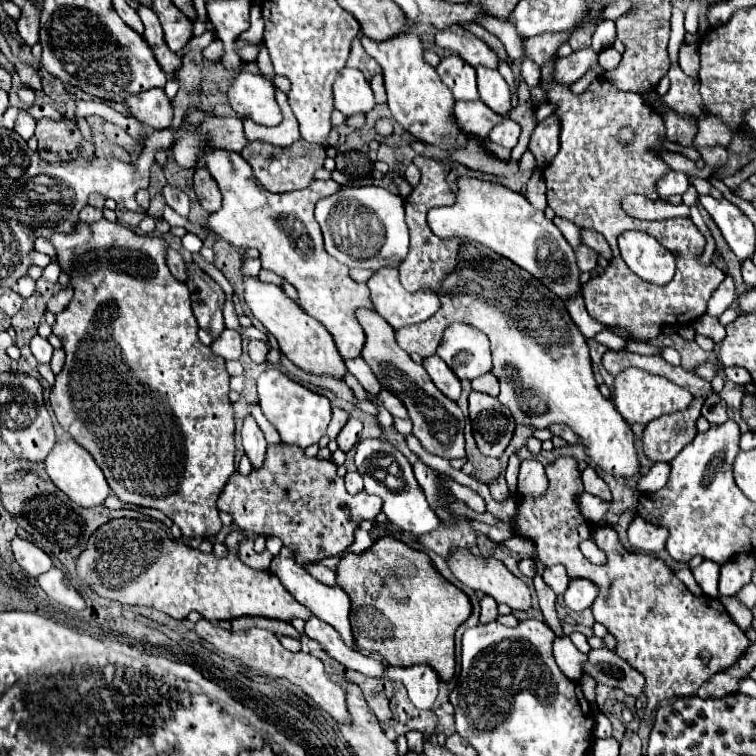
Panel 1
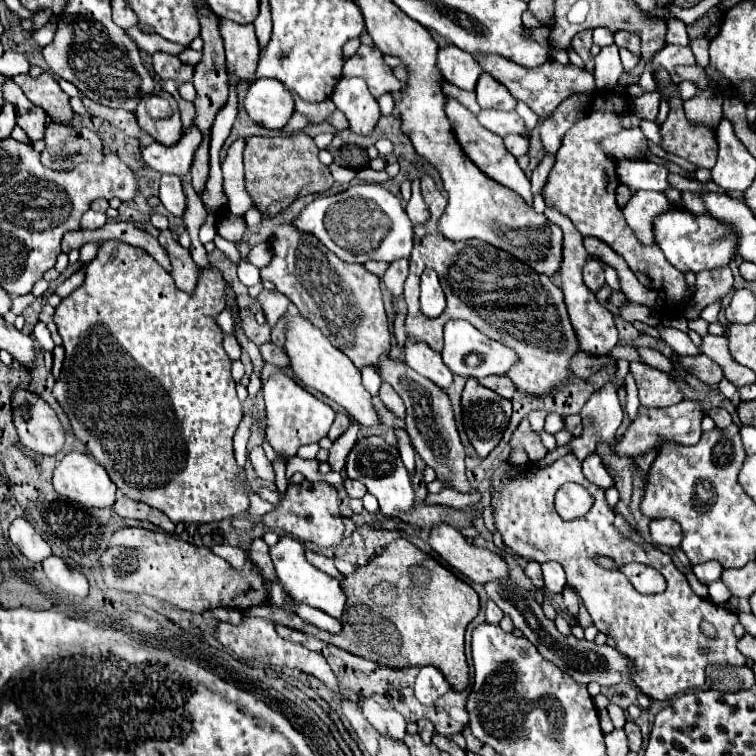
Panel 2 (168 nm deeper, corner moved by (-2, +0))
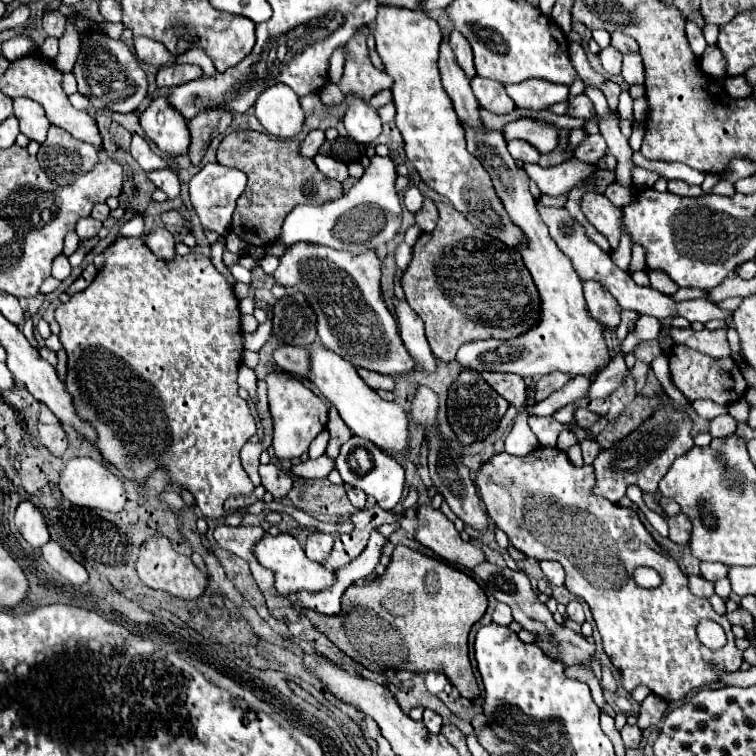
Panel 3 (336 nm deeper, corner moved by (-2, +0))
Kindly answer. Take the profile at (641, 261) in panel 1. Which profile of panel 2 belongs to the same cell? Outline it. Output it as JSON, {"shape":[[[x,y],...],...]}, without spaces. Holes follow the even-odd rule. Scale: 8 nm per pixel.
{"shape":[[[668,208],[654,218],[654,240],[664,250],[666,260],[680,272],[712,270],[728,266],[736,256],[736,232],[724,220],[712,220],[708,214],[692,214],[688,210]]]}

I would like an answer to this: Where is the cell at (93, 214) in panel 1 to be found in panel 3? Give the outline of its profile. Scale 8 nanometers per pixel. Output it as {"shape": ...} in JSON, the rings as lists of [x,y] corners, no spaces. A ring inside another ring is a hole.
{"shape":[[[86,216],[86,218],[80,218],[78,224],[76,224],[76,234],[80,238],[92,238],[98,234],[98,230],[102,228],[102,222],[92,218],[92,216]]]}

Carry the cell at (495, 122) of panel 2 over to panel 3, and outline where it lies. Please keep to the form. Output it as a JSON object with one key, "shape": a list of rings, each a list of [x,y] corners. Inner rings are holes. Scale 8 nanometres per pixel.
{"shape":[[[518,118],[514,122],[504,124],[502,134],[504,134],[506,140],[514,140],[514,138],[526,140],[534,148],[538,148],[540,152],[554,150],[556,148],[556,140],[558,140],[558,134],[556,134],[556,130],[552,126],[540,124],[540,122],[530,120],[530,118]]]}

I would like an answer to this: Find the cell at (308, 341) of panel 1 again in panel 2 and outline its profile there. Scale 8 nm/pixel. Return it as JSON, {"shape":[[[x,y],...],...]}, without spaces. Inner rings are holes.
{"shape":[[[288,312],[286,318],[288,318],[286,354],[290,356],[292,370],[302,380],[302,384],[306,388],[318,390],[324,396],[328,396],[330,400],[334,400],[338,406],[342,406],[348,412],[348,416],[352,420],[356,420],[356,424],[360,424],[360,426],[378,426],[380,420],[378,420],[378,414],[374,410],[372,396],[362,386],[360,370],[352,364],[352,360],[348,356],[344,356],[338,348],[334,348],[326,340],[326,336],[316,326],[312,326],[306,318],[302,318],[300,314],[290,314]]]}

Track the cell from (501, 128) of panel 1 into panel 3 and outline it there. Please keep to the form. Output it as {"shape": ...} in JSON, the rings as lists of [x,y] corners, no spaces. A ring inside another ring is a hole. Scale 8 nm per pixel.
{"shape":[[[510,140],[508,152],[512,154],[512,158],[516,158],[520,162],[538,162],[538,156],[540,156],[538,150],[524,140]]]}

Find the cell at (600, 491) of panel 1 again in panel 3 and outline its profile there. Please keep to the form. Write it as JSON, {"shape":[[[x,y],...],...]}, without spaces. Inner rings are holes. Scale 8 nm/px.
{"shape":[[[584,440],[580,442],[580,448],[582,448],[582,456],[584,456],[584,464],[592,464],[600,452],[600,444],[598,442],[592,442],[592,440]]]}

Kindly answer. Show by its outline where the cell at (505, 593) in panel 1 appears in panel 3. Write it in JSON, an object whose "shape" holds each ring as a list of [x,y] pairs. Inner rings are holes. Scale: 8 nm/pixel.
{"shape":[[[418,506],[418,530],[416,540],[438,554],[442,560],[474,570],[478,564],[486,562],[486,554],[460,538],[454,524],[430,506]]]}

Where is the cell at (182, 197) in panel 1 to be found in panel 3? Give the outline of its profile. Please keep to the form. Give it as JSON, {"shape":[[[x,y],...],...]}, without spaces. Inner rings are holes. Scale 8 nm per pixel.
{"shape":[[[156,170],[156,172],[148,172],[148,178],[154,182],[156,188],[166,192],[168,200],[174,200],[174,198],[180,196],[180,180],[178,180],[176,172],[172,172],[172,170]]]}

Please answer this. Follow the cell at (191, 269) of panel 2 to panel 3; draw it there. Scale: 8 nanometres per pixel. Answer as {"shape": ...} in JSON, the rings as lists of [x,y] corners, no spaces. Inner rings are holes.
{"shape":[[[154,228],[146,236],[146,246],[162,260],[172,260],[176,256],[176,240],[166,228]]]}

